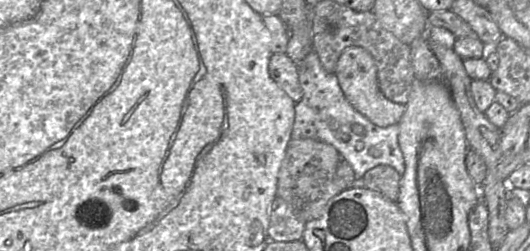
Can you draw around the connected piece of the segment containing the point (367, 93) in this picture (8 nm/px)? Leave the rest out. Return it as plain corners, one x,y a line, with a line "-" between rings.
357,46
346,48
337,61
335,74
348,101
372,123
387,127
400,122
406,105
388,99
381,91
376,62
367,50

